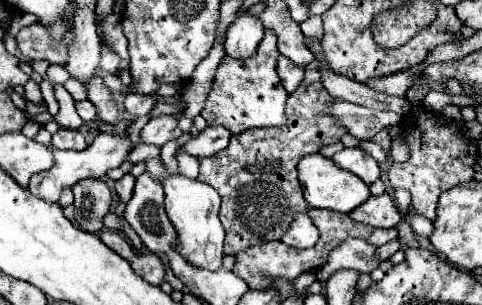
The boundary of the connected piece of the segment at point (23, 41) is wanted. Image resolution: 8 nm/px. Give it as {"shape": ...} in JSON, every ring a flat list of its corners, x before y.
{"shape":[[31,24,19,30,17,44,21,54,31,60,47,60,49,64,65,64,65,48,57,42,63,32,65,32,65,24,55,24,53,28]]}

